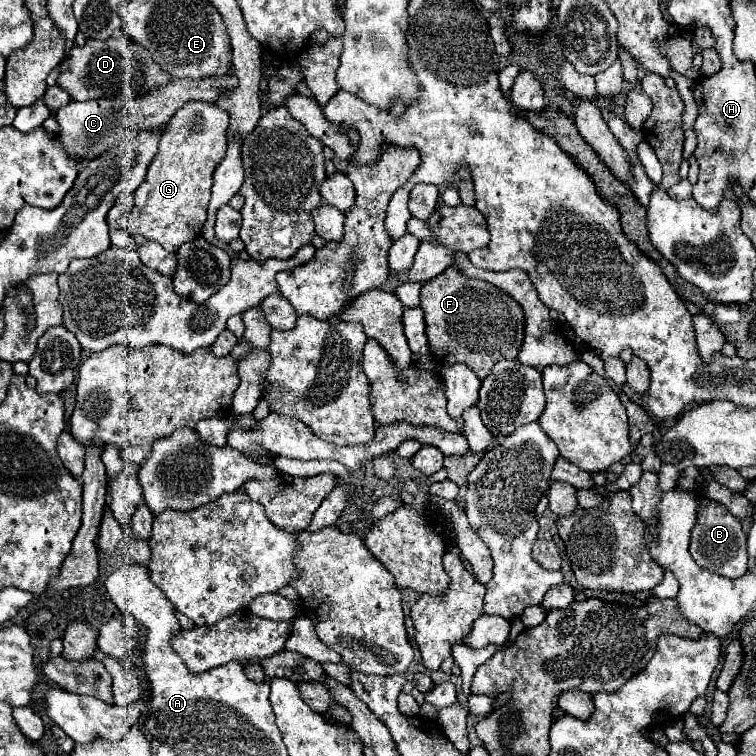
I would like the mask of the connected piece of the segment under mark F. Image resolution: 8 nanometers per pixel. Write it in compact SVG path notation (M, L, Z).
M450 266L422 286L420 298L420 306L426 312L426 336L438 366L460 362L470 366L480 378L486 378L496 362L518 356L524 340L524 314L520 304L494 284L466 278L456 266Z

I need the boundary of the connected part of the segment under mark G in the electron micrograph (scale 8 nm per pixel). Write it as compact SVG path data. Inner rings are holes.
M188 102L166 124L158 152L148 166L144 182L136 190L136 206L118 222L120 228L156 240L164 250L176 252L184 242L202 234L210 200L212 174L226 154L228 112L208 102Z

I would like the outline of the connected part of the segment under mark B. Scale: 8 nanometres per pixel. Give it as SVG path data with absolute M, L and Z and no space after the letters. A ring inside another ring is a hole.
M708 500L706 506L698 512L698 522L692 530L692 542L690 542L690 554L700 564L702 568L716 572L726 578L738 578L746 574L746 562L748 562L748 552L746 552L746 534L742 530L742 524L736 516L728 512L726 506L720 502Z

